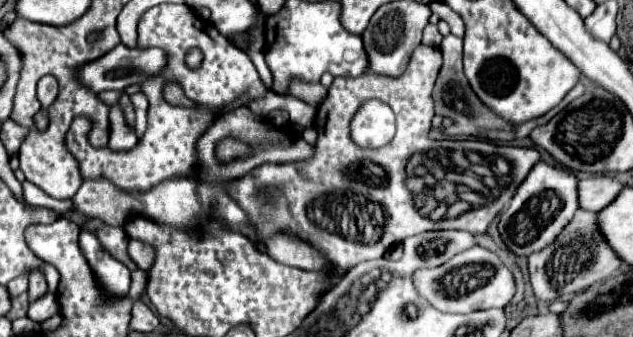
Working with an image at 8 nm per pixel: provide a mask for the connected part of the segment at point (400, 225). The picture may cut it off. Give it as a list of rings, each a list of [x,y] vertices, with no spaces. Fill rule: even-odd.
[[[419,45],[409,61],[407,71],[399,79],[389,79],[383,75],[363,73],[355,79],[351,77],[335,77],[327,99],[335,99],[335,111],[323,113],[323,123],[319,127],[319,139],[313,145],[313,157],[305,161],[291,163],[263,163],[255,167],[251,173],[225,183],[229,195],[249,213],[251,225],[259,237],[273,237],[277,233],[295,233],[303,241],[307,241],[317,251],[325,251],[325,257],[331,261],[335,269],[349,269],[365,259],[375,259],[385,255],[389,247],[395,247],[409,235],[417,235],[431,229],[463,229],[469,233],[485,233],[489,223],[495,219],[499,211],[503,211],[519,183],[531,171],[531,167],[539,161],[539,153],[535,149],[521,147],[503,147],[503,145],[480,140],[431,140],[429,129],[433,119],[433,97],[431,89],[441,69],[441,51],[437,47]],[[365,99],[383,99],[393,107],[397,115],[397,135],[393,141],[377,151],[361,151],[361,147],[353,147],[349,139],[349,121],[355,109]],[[446,149],[450,151],[476,152],[484,157],[505,157],[511,163],[511,183],[503,189],[499,199],[487,203],[485,207],[475,207],[457,218],[445,218],[433,221],[415,211],[411,191],[405,185],[405,165],[411,155],[423,151]],[[349,195],[363,195],[365,199],[379,203],[385,221],[381,239],[375,243],[357,243],[351,239],[351,227],[355,223],[347,221],[349,217]]]

